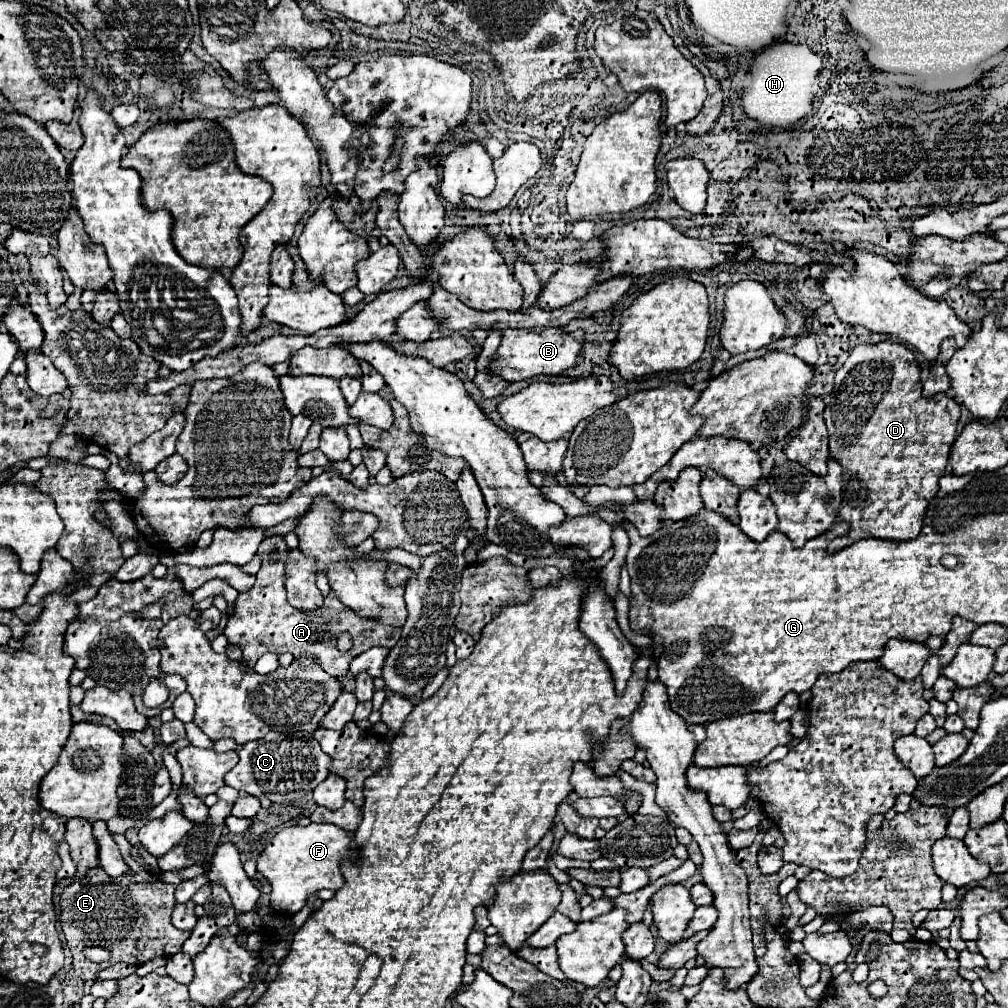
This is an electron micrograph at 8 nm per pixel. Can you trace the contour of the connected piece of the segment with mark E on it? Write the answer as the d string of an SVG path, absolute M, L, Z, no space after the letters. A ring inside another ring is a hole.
M113 835L117 845L121 845L121 853L125 861L131 865L131 877L109 877L101 867L87 871L85 877L71 881L63 895L61 895L61 925L65 933L67 947L73 955L81 953L87 943L99 941L103 947L111 951L111 959L105 963L91 963L83 957L83 963L75 963L73 959L73 971L83 981L97 979L97 973L113 963L133 963L141 965L153 957L161 955L175 955L181 951L181 945L191 935L187 931L179 931L171 925L171 913L175 907L173 885L163 885L157 875L151 875L149 871L141 869L139 863L129 855L131 843L125 839L125 835ZM133 909L133 913L131 913Z

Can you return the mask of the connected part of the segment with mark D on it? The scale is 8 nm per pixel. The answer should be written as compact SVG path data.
M881 341L877 345L859 345L851 351L845 365L835 375L835 389L825 407L827 427L835 427L829 437L831 457L843 467L843 501L839 505L839 519L849 523L849 531L829 543L827 553L837 553L859 539L915 539L923 527L925 509L939 491L939 479L945 475L949 451L955 441L957 421L961 415L959 403L945 393L923 397L921 371L915 355L895 341Z

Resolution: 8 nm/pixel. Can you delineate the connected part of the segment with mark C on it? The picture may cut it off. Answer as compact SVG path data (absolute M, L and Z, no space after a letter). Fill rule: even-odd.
M267 733L263 739L257 741L249 741L241 747L239 751L239 763L225 775L225 785L237 789L237 791L245 791L257 799L267 797L271 803L277 805L295 805L301 799L309 799L313 789L327 779L327 775L331 773L331 757L325 755L319 749L319 743L311 737L311 733Z

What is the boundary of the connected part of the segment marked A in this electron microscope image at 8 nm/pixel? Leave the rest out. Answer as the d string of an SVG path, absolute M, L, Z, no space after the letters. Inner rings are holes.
M273 535L263 539L261 545L267 543L269 549L259 549L257 555L261 557L261 569L257 573L257 581L255 585L245 591L239 593L235 605L233 605L233 615L227 619L227 625L223 629L223 635L229 639L231 645L239 647L243 651L243 669L253 669L257 659L263 653L275 653L275 655L283 655L283 653L291 653L293 657L299 655L315 655L315 661L333 677L343 677L349 673L349 663L353 661L353 657L361 655L363 651L371 649L371 647L395 647L395 643L401 637L401 629L393 627L393 625L385 625L377 619L369 619L369 617L359 617L353 609L345 607L335 593L331 591L325 597L325 605L323 611L301 611L289 605L287 601L287 593L285 593L285 563L289 557L289 549L279 549L279 561L269 561L269 551L277 549ZM341 633L349 633L353 639L353 647L349 651L339 651L337 649L337 637Z

